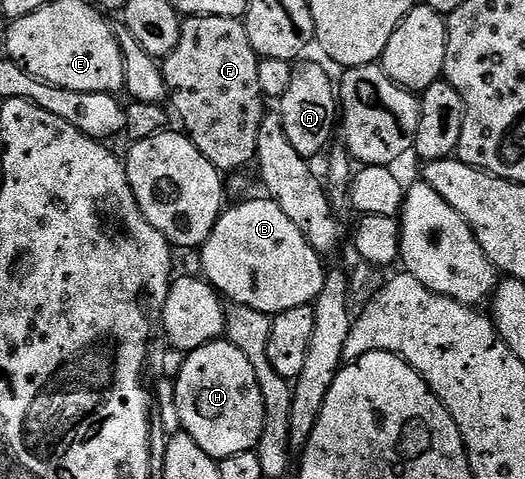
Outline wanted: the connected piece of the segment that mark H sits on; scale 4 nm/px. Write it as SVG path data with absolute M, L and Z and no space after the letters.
M220 338L186 353L184 366L174 381L181 429L191 435L193 442L197 442L197 446L201 446L205 454L218 462L229 458L229 454L250 452L256 447L262 436L264 423L261 389L257 384L253 366L237 345L231 344L226 338Z

